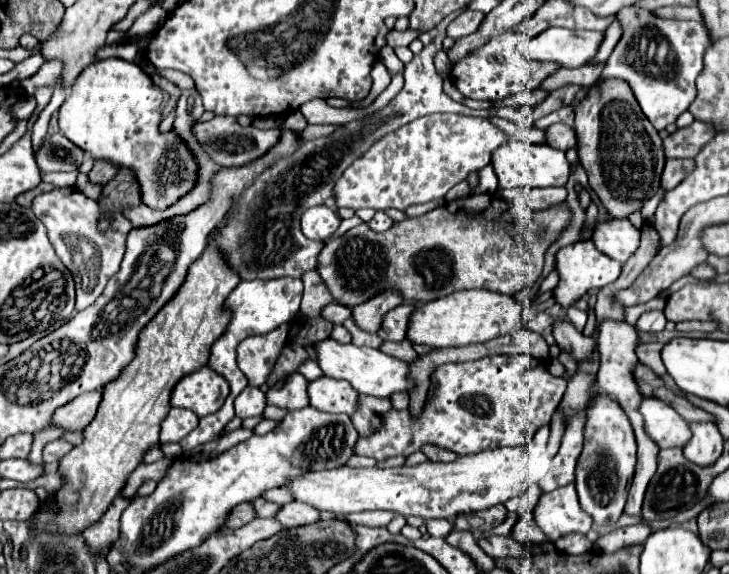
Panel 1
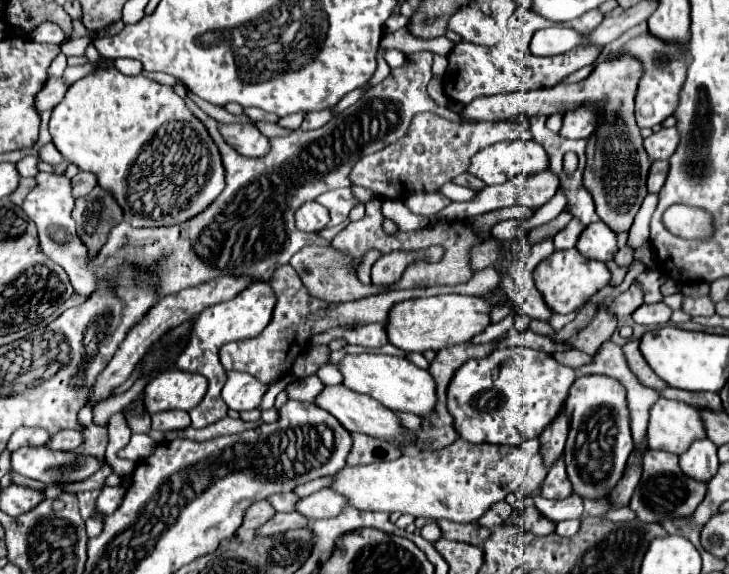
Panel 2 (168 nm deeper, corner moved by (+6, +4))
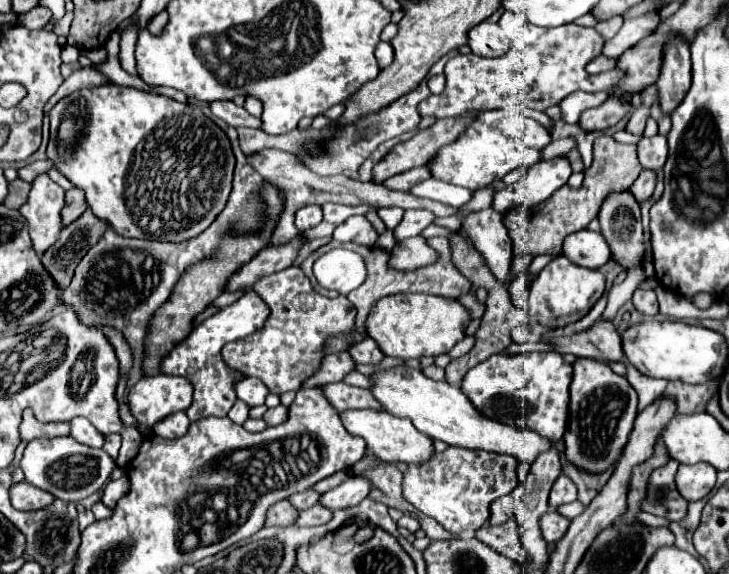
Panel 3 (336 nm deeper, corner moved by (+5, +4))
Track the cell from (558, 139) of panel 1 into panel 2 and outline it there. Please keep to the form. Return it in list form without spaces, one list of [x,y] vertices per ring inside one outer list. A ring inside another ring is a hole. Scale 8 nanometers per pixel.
[[[582,107],[568,111],[562,121],[560,137],[564,139],[588,139],[590,133],[594,131],[596,123],[596,113],[592,107]]]

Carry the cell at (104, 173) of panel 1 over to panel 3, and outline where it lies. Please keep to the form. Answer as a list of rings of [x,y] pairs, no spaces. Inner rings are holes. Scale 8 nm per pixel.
[[[71,189],[65,193],[65,207],[61,211],[61,217],[63,217],[63,227],[73,223],[83,211],[87,209],[87,203],[85,203],[85,197],[83,197],[83,191],[81,189]]]

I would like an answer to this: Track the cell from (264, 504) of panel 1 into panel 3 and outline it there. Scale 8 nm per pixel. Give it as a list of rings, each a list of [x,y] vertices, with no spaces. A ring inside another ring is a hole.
[[[307,489],[307,491],[303,491],[303,493],[297,493],[297,495],[293,495],[293,497],[289,497],[289,501],[301,511],[301,509],[309,509],[311,505],[315,505],[317,501],[319,501],[319,493],[315,491],[315,489]]]

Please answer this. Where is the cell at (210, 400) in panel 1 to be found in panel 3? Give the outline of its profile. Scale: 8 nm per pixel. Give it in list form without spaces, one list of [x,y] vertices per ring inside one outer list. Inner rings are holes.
[[[155,375],[141,377],[127,395],[127,405],[137,421],[137,431],[145,435],[163,417],[185,411],[191,405],[191,383],[183,377]]]

